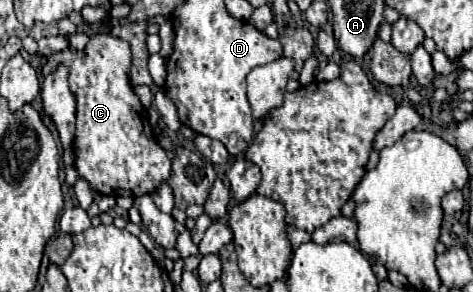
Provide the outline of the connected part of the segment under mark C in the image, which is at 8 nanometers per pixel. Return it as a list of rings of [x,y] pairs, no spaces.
[[[95,33],[89,37],[85,51],[63,49],[53,53],[43,65],[43,77],[65,65],[69,71],[69,87],[77,101],[77,129],[73,141],[75,169],[79,179],[85,179],[91,191],[99,195],[139,197],[153,193],[171,175],[171,159],[159,147],[149,125],[147,111],[135,95],[129,71],[129,43],[111,33]]]

